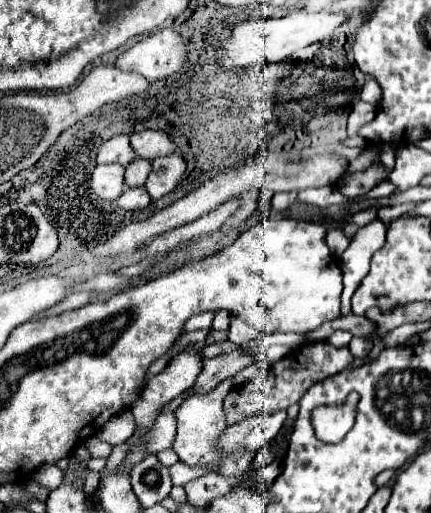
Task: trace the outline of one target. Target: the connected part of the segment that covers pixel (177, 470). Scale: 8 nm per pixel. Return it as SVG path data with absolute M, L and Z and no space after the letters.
M178 461L170 467L170 475L172 475L172 483L174 485L186 485L188 481L206 475L206 467L186 467L186 463Z

